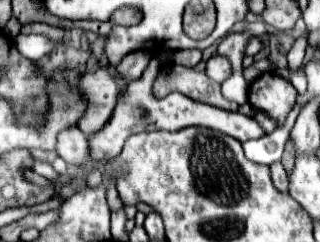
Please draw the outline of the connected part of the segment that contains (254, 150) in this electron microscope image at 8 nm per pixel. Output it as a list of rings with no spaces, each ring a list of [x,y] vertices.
[[[296,105],[291,111],[284,128],[280,130],[274,130],[272,134],[266,134],[258,140],[248,140],[244,142],[244,154],[248,160],[256,162],[256,164],[274,164],[274,162],[280,162],[282,160],[282,152],[284,152],[284,144],[288,140],[288,134],[290,134],[290,126],[294,124],[294,120],[297,119],[302,107]]]

